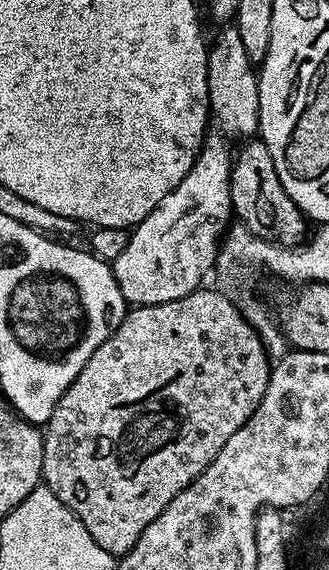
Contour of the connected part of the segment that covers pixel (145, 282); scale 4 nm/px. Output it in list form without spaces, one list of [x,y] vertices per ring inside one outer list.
[[[233,26],[215,36],[207,48],[207,103],[209,105],[209,127],[203,137],[203,147],[193,162],[189,174],[177,182],[177,186],[142,222],[134,225],[125,250],[113,262],[117,286],[127,299],[128,305],[160,304],[185,298],[204,283],[210,268],[216,267],[221,241],[233,220],[231,211],[231,161],[237,151],[237,145],[254,137],[259,131],[259,78],[249,54],[245,54],[245,45],[241,43],[241,34]]]

